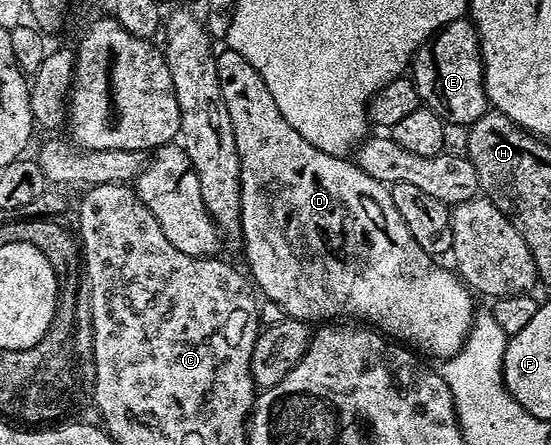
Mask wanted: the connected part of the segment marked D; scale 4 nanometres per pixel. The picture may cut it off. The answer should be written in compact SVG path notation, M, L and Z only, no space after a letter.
M230 49L220 50L216 63L221 92L227 109L229 109L237 153L240 155L241 240L243 239L243 245L247 249L248 268L246 267L246 270L249 272L254 286L258 290L260 287L267 294L266 298L270 302L278 303L292 319L303 320L310 325L319 325L324 321L358 321L360 324L370 325L384 336L394 337L400 344L406 345L424 356L426 356L425 354L432 355L433 358L439 359L438 361L452 359L463 347L467 334L473 326L473 318L477 308L471 304L472 292L454 270L446 271L439 264L442 262L427 255L425 249L421 249L421 245L417 245L417 241L413 241L409 229L405 229L405 221L401 221L401 213L397 213L397 205L393 205L393 197L388 184L379 183L373 177L369 177L369 173L365 173L352 160L350 163L350 158L330 155L313 145L309 145L309 141L305 141L305 137L301 137L301 133L297 133L297 129L293 129L293 125L289 125L289 121L285 121L285 117L281 117L281 109L277 109L277 101L273 101L273 93L269 93L269 85L265 85L265 81L261 81L261 73L257 73L257 69L253 69L253 65L249 65L249 61L245 57L241 57L241 53Z

